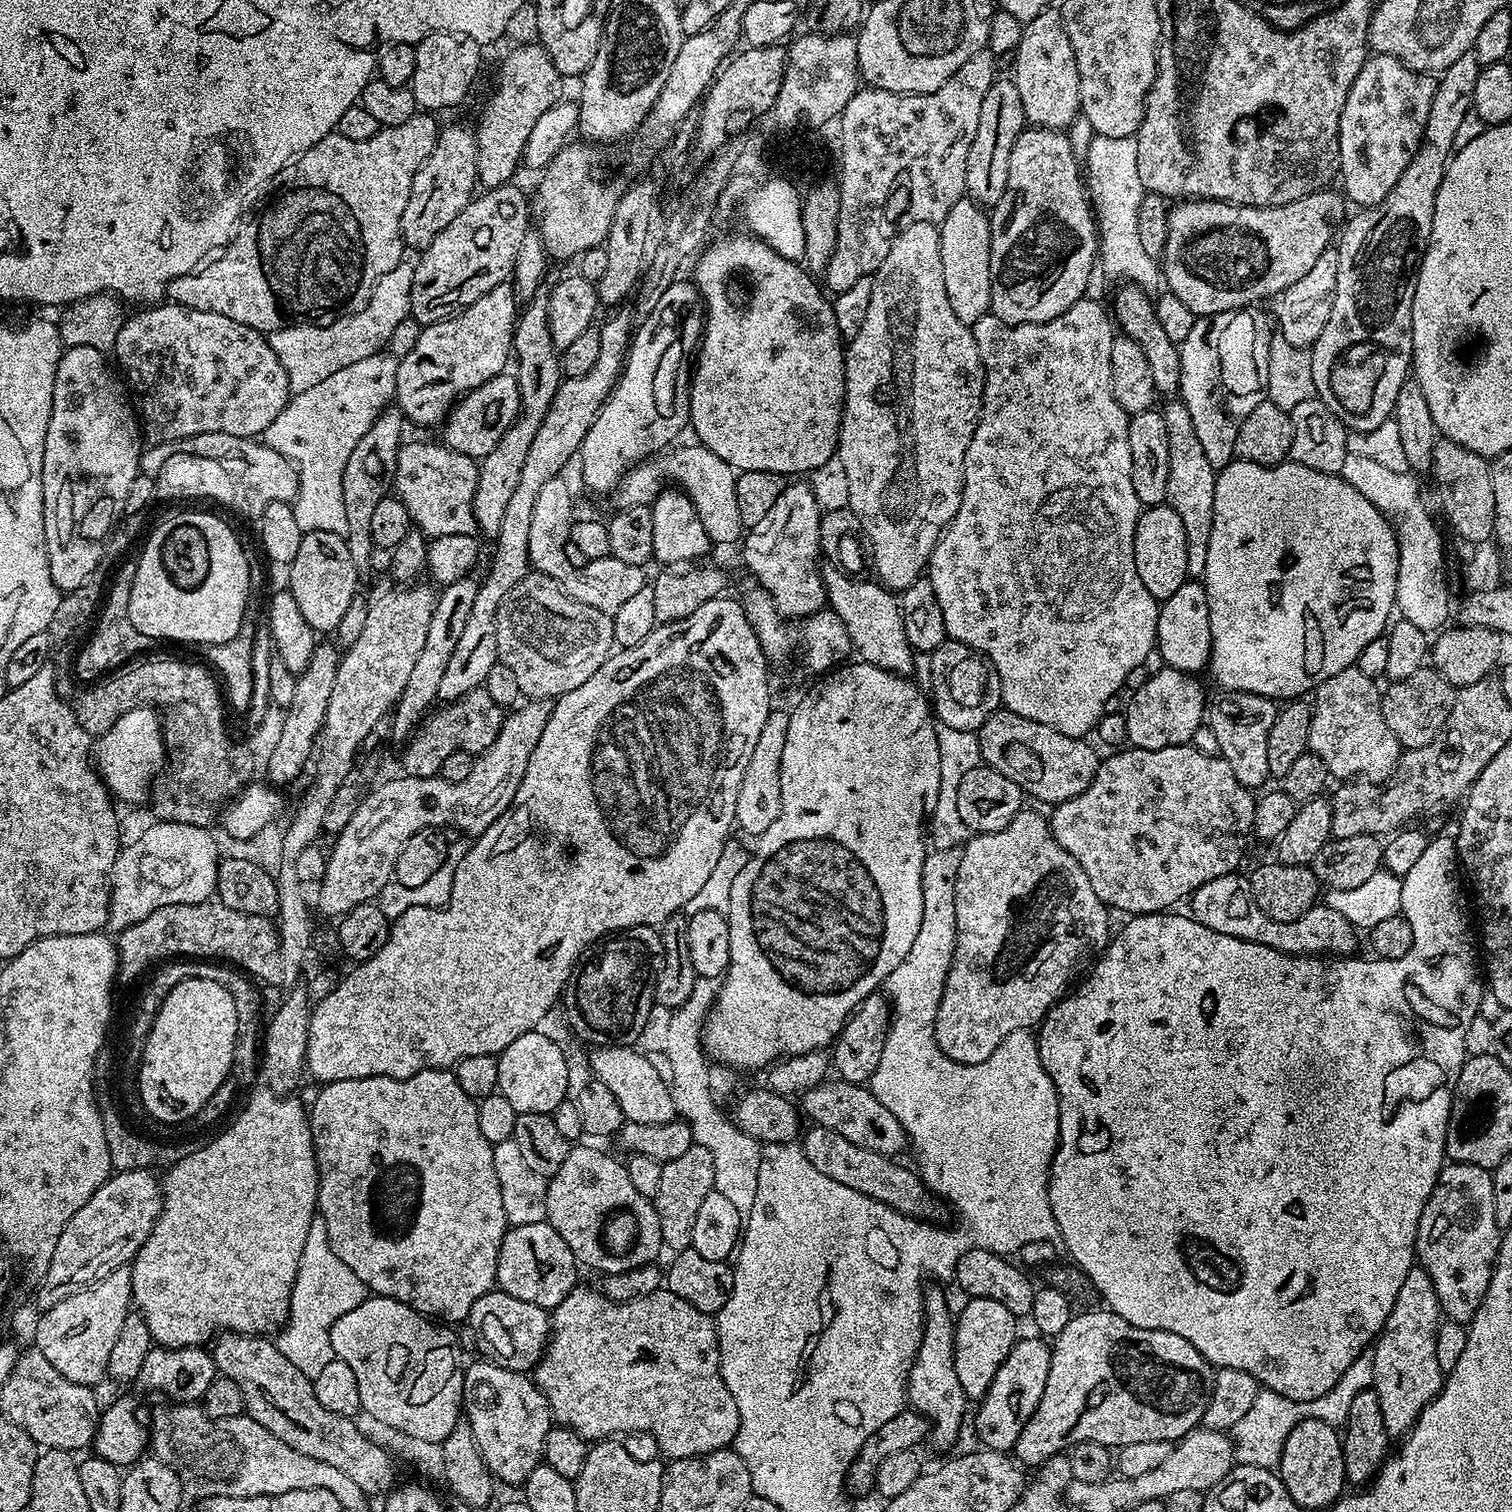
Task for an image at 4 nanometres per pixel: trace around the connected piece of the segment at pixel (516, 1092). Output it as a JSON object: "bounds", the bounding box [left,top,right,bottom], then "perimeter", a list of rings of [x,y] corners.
{"bounds":[498,1030,569,1114],"perimeter":[[[537,1030],[522,1034],[522,1038],[517,1038],[515,1042],[510,1042],[504,1052],[498,1056],[498,1092],[499,1095],[514,1106],[514,1110],[519,1114],[529,1112],[530,1114],[551,1114],[558,1106],[558,1102],[569,1099],[568,1092],[568,1060],[564,1057],[564,1052],[548,1036],[543,1036],[543,1031]]]}

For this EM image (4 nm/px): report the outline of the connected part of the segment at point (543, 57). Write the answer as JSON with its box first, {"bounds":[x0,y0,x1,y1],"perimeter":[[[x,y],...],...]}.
{"bounds":[474,42,562,189],"perimeter":[[[539,42],[524,44],[521,48],[516,48],[500,64],[500,73],[496,76],[497,88],[493,90],[492,97],[484,104],[484,109],[480,112],[480,121],[474,124],[476,133],[476,174],[479,183],[485,189],[497,188],[499,184],[507,184],[513,179],[516,167],[521,167],[526,150],[526,142],[530,138],[530,130],[534,130],[534,122],[550,110],[562,98],[560,92],[562,77],[560,71],[550,62],[550,54]]]}

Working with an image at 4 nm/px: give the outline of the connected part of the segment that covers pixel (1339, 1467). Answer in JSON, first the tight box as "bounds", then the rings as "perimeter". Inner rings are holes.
{"bounds":[1278,1420,1345,1510],"perimeter":[[[1303,1420],[1294,1426],[1294,1430],[1290,1430],[1290,1438],[1286,1438],[1286,1446],[1282,1450],[1278,1475],[1290,1498],[1298,1502],[1301,1510],[1327,1510],[1335,1500],[1345,1495],[1341,1439],[1341,1433],[1331,1428],[1325,1420]]]}

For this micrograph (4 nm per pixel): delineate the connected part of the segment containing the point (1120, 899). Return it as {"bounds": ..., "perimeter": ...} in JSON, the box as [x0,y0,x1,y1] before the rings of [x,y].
{"bounds":[1050,743,1257,914],"perimeter":[[[1191,743],[1166,746],[1162,750],[1128,746],[1108,755],[1112,756],[1105,755],[1101,759],[1100,768],[1096,771],[1096,776],[1089,788],[1082,790],[1082,794],[1055,805],[1050,812],[1052,833],[1058,846],[1062,846],[1062,850],[1066,850],[1066,854],[1070,854],[1070,858],[1074,858],[1074,862],[1078,862],[1082,870],[1086,870],[1094,886],[1094,894],[1098,894],[1098,898],[1105,906],[1112,910],[1117,908],[1120,912],[1128,912],[1124,914],[1167,912],[1175,909],[1177,907],[1175,904],[1179,900],[1187,901],[1192,893],[1198,890],[1198,886],[1206,882],[1214,882],[1214,878],[1222,878],[1241,867],[1239,864],[1244,860],[1244,847],[1248,844],[1248,836],[1250,838],[1253,835],[1257,797],[1246,786],[1242,786],[1238,778],[1234,778],[1234,770],[1230,770],[1230,762],[1226,762],[1223,756],[1202,754],[1197,748],[1192,747]]]}

